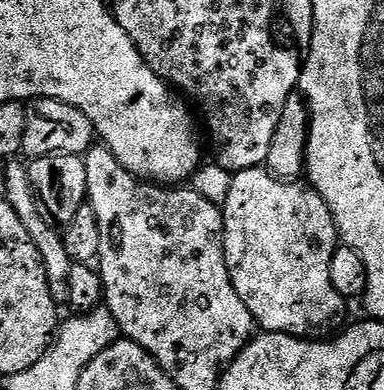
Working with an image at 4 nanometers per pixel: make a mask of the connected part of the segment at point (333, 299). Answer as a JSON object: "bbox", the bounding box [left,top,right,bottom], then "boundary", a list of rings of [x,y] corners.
{"bbox":[221,166,345,337],"boundary":[[[266,166],[236,171],[231,177],[229,197],[221,205],[221,210],[223,213],[223,248],[225,249],[229,277],[233,281],[233,289],[237,289],[237,297],[241,297],[241,301],[245,301],[245,309],[249,309],[249,313],[263,331],[276,331],[286,335],[307,337],[312,333],[322,332],[319,331],[322,327],[333,326],[342,317],[345,300],[341,297],[341,293],[337,293],[337,289],[333,289],[333,281],[329,278],[329,261],[333,261],[335,248],[341,243],[339,230],[333,221],[333,213],[329,209],[329,205],[325,205],[325,201],[315,192],[314,187],[303,181],[278,179],[276,175],[272,175],[267,170]]]}

